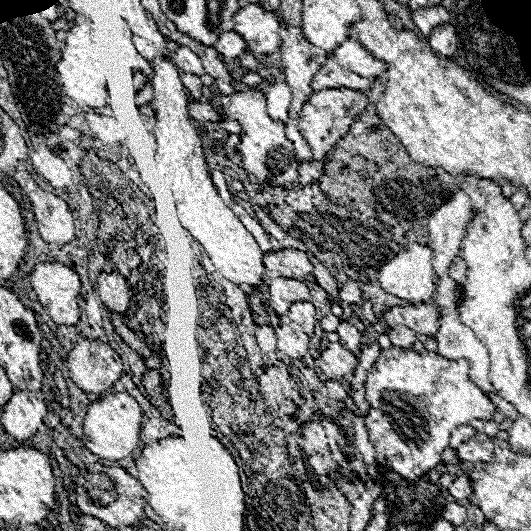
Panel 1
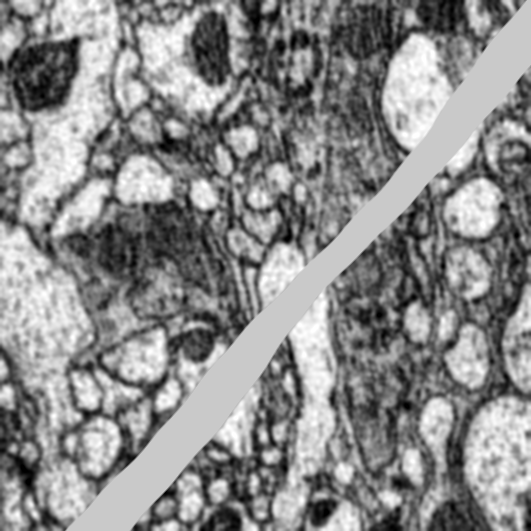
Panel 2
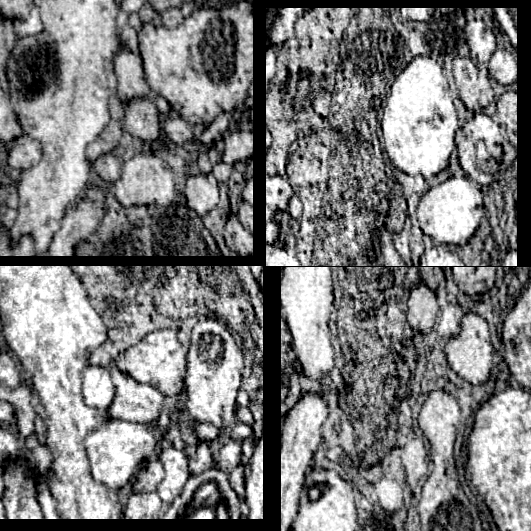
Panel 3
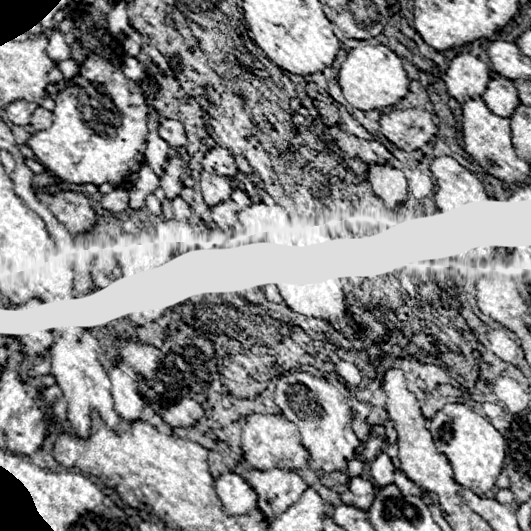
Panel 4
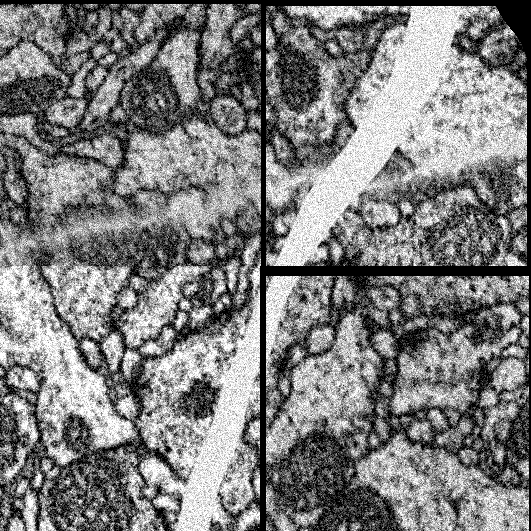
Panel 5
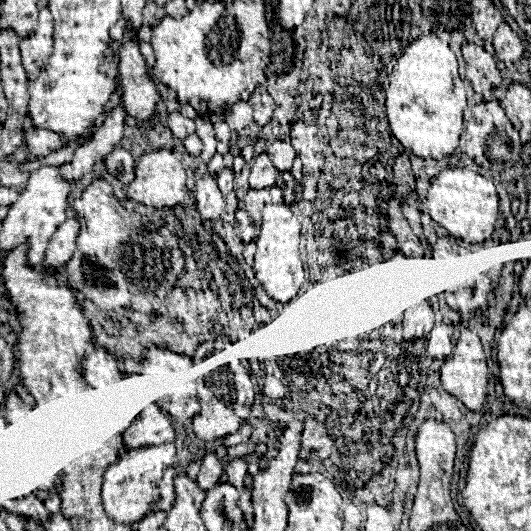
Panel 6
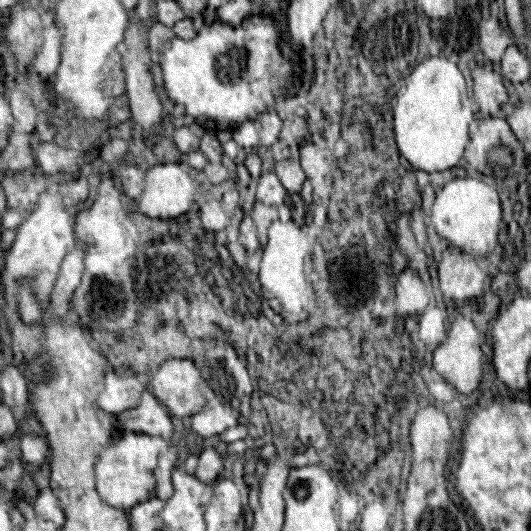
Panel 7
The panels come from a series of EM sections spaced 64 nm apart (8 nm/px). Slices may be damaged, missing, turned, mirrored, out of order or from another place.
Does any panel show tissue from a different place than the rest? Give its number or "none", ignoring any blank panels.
5

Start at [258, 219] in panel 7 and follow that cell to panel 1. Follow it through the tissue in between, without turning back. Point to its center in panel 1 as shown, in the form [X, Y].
[283, 291]

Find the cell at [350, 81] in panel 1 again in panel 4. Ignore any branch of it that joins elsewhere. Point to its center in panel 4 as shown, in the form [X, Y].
[276, 490]

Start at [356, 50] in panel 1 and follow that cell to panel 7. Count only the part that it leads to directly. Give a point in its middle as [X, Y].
[123, 391]

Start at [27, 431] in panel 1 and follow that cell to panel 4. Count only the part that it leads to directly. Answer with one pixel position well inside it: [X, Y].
[467, 76]

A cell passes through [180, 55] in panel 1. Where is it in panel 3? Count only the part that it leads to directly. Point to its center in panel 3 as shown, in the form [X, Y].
[237, 476]

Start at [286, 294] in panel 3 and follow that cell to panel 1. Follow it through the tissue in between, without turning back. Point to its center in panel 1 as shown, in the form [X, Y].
[179, 165]

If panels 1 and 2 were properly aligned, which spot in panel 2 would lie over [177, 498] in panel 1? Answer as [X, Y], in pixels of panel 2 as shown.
[429, 89]

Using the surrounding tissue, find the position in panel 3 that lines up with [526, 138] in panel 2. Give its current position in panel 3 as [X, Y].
[500, 135]

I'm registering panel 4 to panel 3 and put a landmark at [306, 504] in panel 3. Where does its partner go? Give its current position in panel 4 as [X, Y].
[447, 450]

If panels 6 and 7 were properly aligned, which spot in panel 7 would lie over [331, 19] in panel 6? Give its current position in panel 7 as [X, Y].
[339, 38]

